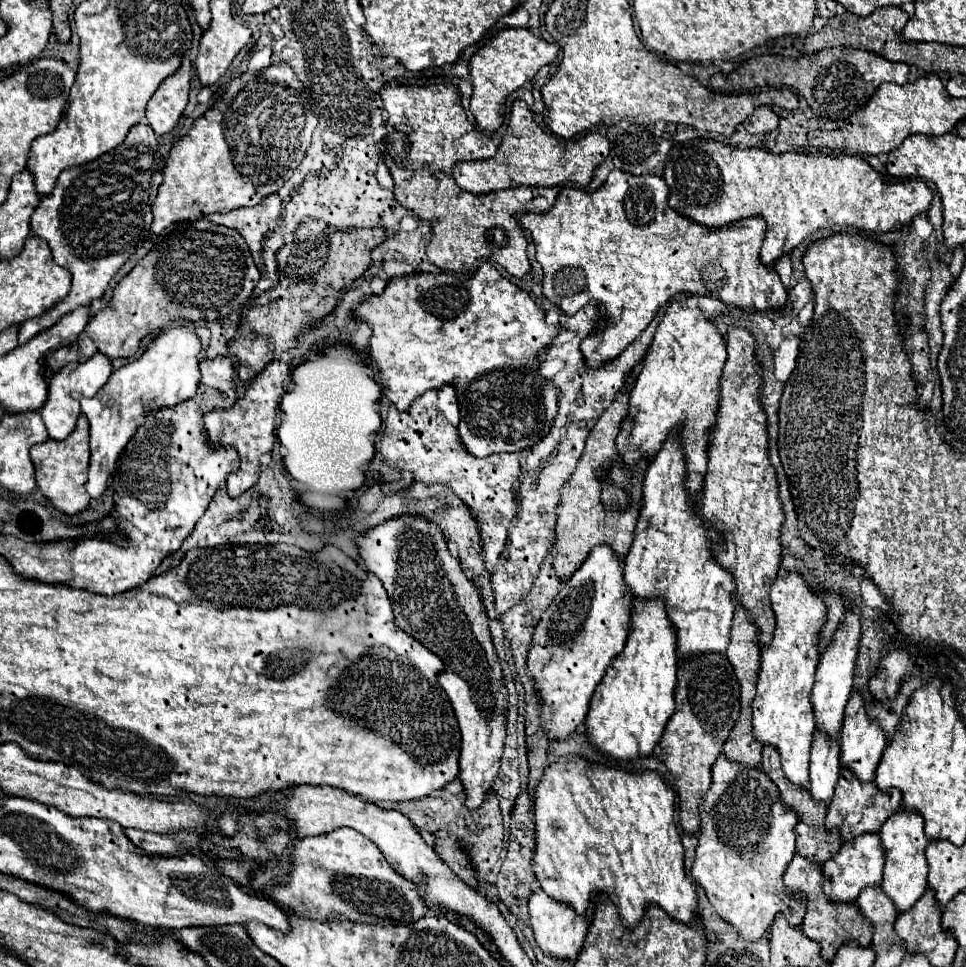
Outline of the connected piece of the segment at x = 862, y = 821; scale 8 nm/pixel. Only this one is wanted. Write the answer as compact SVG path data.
M846 771L840 773L836 793L832 803L828 805L828 815L826 815L826 829L838 829L842 841L852 841L858 835L864 833L878 833L880 827L890 819L896 811L902 807L902 793L898 789L890 789L886 793L880 793L874 783L858 783L854 775L846 775Z

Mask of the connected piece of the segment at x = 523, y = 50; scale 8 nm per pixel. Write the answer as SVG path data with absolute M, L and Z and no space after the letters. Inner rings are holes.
M504 29L500 31L486 47L478 49L470 59L470 77L472 77L472 99L470 111L476 117L476 123L482 131L496 131L502 125L500 109L506 97L530 81L540 67L552 63L558 57L558 47L544 39L534 37L528 29Z

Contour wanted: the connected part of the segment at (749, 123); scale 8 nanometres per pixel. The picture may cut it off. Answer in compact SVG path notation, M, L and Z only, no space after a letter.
M760 107L758 111L754 111L754 115L750 119L746 119L744 129L750 135L766 135L772 133L778 127L778 117L770 107Z

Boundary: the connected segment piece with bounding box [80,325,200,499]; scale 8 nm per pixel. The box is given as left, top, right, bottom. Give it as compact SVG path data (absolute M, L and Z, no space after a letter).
M174 325L172 329L162 331L148 349L136 359L116 369L108 383L92 399L82 399L82 413L90 421L90 469L86 491L92 499L100 497L106 491L108 477L116 469L116 461L132 439L138 425L144 423L144 417L160 407L174 407L190 399L200 383L198 359L200 339L190 327Z

